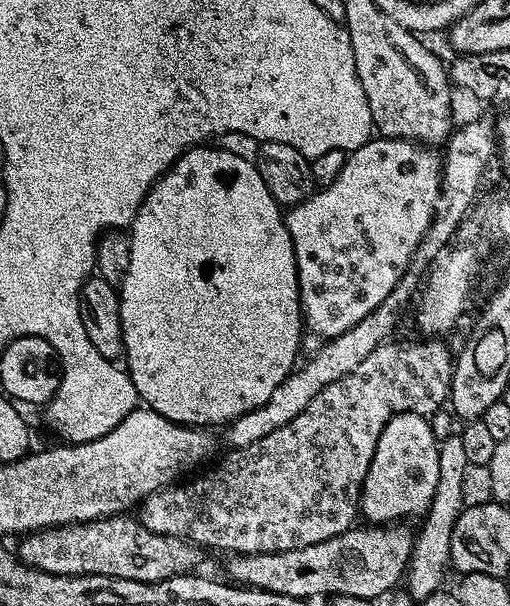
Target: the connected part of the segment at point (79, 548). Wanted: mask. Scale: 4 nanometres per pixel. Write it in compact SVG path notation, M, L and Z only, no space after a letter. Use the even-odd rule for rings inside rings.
M130 514L110 515L66 527L44 527L18 540L17 557L29 567L54 575L104 575L142 583L160 583L194 572L204 552L188 539L150 532Z

